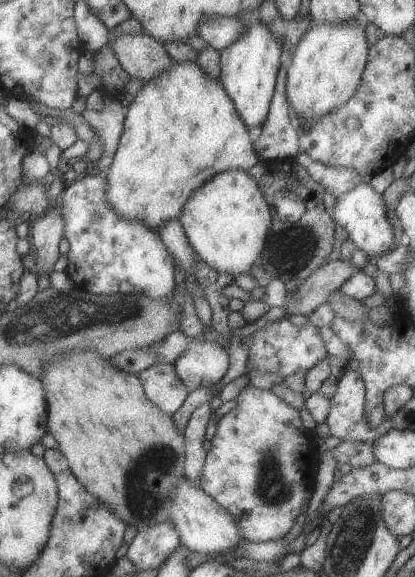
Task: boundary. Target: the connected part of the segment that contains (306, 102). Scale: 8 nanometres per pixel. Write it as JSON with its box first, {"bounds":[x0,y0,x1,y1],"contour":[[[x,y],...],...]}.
{"bounds":[284,20,369,119],"contour":[[[356,20],[338,25],[315,23],[299,38],[287,69],[284,95],[289,111],[297,119],[320,119],[328,111],[342,107],[354,95],[363,75],[369,47],[364,29]]]}

